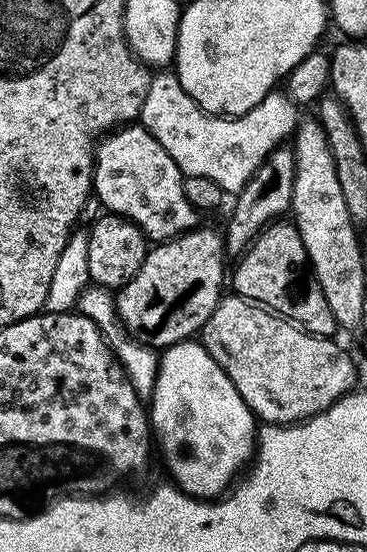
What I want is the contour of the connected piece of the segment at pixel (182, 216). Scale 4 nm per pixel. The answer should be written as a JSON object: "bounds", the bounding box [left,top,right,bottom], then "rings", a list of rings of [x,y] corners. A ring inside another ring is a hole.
{"bounds":[93,123,199,242],"rings":[[[140,123],[119,127],[103,136],[94,151],[93,196],[103,210],[126,217],[141,227],[151,242],[171,240],[199,224],[199,210],[184,199],[182,178],[172,155],[156,143]]]}

